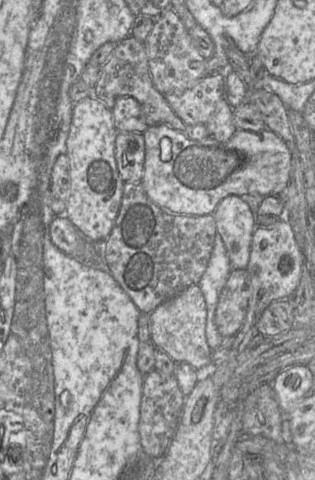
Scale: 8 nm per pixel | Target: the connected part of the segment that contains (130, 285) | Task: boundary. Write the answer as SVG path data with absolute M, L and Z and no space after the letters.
M124 182L120 209L113 228L102 243L102 266L113 276L141 313L150 314L164 301L198 284L206 270L216 236L213 214L168 215L146 195L141 184Z

